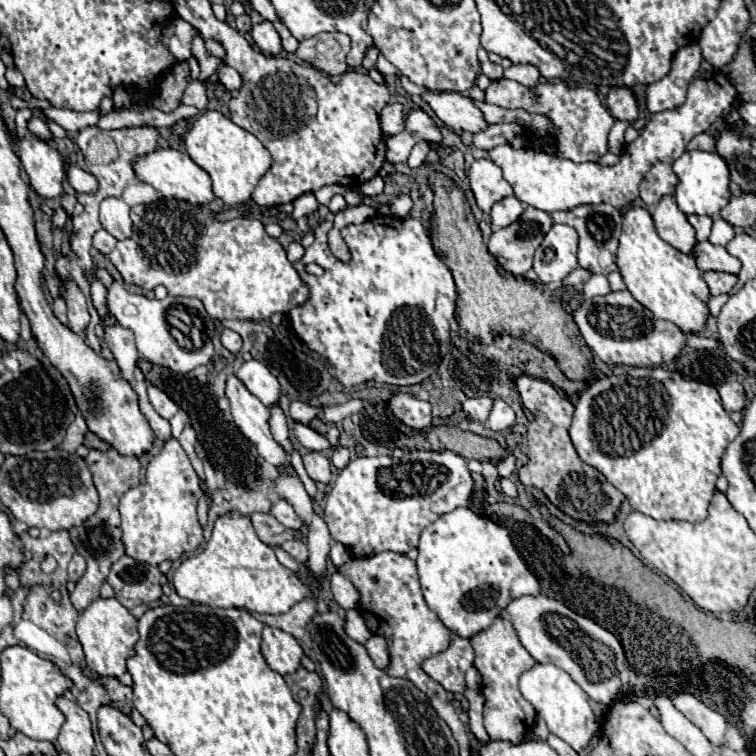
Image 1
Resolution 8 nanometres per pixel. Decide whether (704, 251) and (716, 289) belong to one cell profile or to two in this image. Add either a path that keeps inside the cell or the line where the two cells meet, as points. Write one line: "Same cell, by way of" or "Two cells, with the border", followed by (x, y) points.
Two cells, with the border (702, 272), (711, 270), (736, 274)

